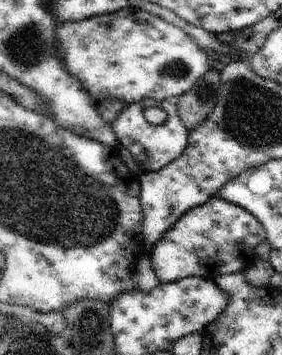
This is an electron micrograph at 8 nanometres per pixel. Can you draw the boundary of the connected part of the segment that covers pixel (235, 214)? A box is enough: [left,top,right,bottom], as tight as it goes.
[148,196,266,283]

